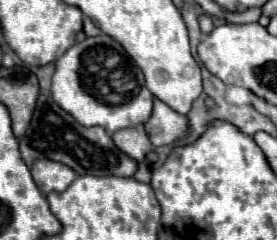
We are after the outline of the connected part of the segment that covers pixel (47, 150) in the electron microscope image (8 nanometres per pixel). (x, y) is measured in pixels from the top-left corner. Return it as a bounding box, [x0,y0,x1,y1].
[20,95,140,177]

